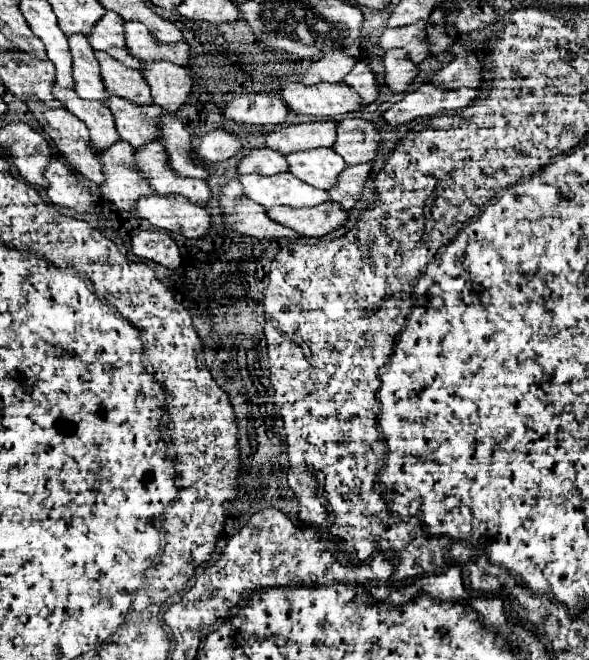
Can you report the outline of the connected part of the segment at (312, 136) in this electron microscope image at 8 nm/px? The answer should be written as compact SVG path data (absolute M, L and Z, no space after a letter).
M317 121L281 127L265 137L267 147L281 151L283 155L295 151L307 151L315 147L333 147L337 141L337 121Z

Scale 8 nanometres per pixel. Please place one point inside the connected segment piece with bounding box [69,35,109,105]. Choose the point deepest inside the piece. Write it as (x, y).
(88, 83)

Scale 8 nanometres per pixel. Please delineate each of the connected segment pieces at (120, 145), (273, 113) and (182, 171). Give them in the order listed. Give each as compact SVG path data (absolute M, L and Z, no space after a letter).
M117 141L111 149L101 155L105 169L105 185L101 185L101 195L117 205L121 211L129 211L137 217L135 207L141 197L153 195L149 181L135 167L135 149L127 141Z
M243 93L233 99L223 111L227 119L253 125L281 125L287 119L289 107L277 93Z
M165 115L161 117L161 143L167 147L169 153L169 165L177 175L183 177L195 177L195 179L207 179L207 167L205 163L195 163L193 159L193 145L191 135L185 131L183 123L173 117Z

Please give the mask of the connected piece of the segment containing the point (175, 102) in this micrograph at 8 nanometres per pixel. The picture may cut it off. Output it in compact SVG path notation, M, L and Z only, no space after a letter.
M153 61L145 63L141 73L147 77L153 101L169 113L175 113L187 103L193 89L193 77L187 67L179 67L169 61Z

